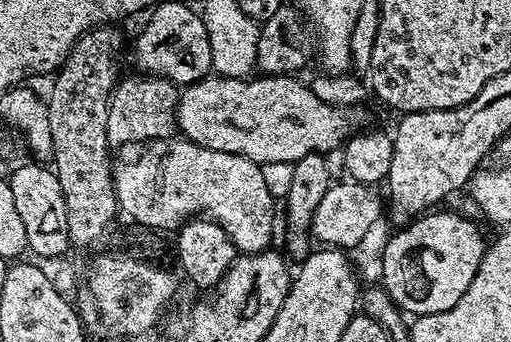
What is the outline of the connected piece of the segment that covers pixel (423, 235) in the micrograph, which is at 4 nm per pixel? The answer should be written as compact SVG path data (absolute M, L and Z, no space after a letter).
M444 209L409 221L400 231L396 230L386 244L383 289L401 311L412 316L454 308L462 292L470 288L470 280L474 280L474 272L478 272L478 264L486 249L486 238L484 242L479 228L470 219Z

